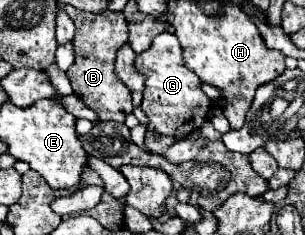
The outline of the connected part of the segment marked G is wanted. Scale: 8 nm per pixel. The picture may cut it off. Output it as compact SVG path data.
M160 33L148 51L136 55L134 69L146 75L142 111L150 119L146 133L146 147L150 151L164 151L164 147L168 149L174 141L184 139L194 129L202 127L202 123L208 119L212 103L200 89L202 81L184 67L182 49L174 33Z

